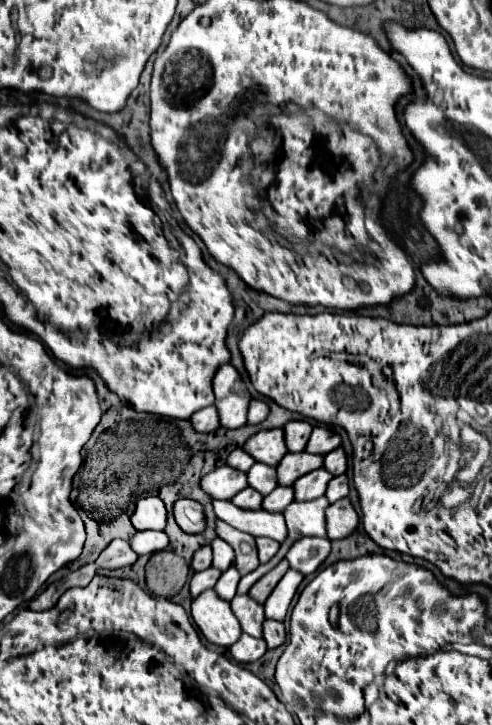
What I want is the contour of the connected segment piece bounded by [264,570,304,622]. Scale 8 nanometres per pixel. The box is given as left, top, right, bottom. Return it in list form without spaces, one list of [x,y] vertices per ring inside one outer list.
[[[288,570],[284,574],[284,578],[280,580],[280,584],[274,588],[274,592],[270,594],[270,598],[264,602],[264,610],[266,610],[266,618],[270,620],[278,620],[278,622],[284,622],[288,610],[290,610],[290,604],[292,604],[292,598],[296,596],[296,590],[302,582],[302,574],[300,572],[294,572],[294,570]]]

